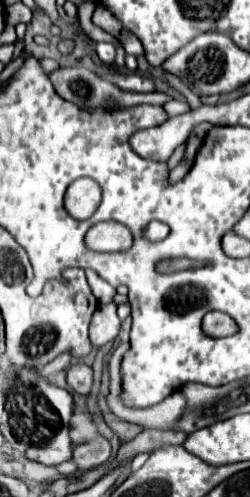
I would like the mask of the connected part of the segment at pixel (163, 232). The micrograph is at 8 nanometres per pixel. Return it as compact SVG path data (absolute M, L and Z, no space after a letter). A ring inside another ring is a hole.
M152 222L152 224L146 226L144 236L146 236L148 240L164 240L164 238L168 236L168 230L166 230L166 226L160 224L160 222Z

